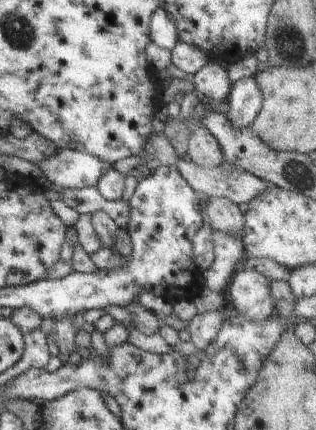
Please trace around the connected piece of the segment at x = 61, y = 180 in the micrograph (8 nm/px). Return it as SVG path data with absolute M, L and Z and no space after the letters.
M59 150L54 156L42 160L42 164L38 162L37 165L42 177L58 187L90 188L91 191L96 187L99 176L113 167L106 160L78 150Z

